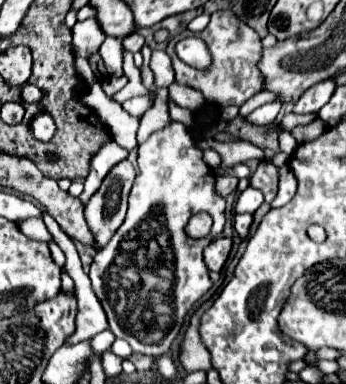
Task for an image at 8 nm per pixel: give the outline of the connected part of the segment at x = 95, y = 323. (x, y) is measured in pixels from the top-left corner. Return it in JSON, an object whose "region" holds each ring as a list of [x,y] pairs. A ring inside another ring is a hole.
{"region":[[[48,214],[44,218],[44,222],[46,222],[48,232],[56,240],[56,244],[66,254],[64,268],[70,274],[70,278],[74,280],[74,286],[76,286],[76,298],[78,298],[76,334],[68,340],[68,344],[76,344],[76,342],[88,340],[88,338],[96,336],[98,332],[106,330],[108,328],[108,320],[106,320],[106,314],[104,314],[104,310],[100,306],[100,300],[92,292],[92,284],[90,284],[88,274],[84,274],[84,270],[82,270],[82,262],[80,262],[80,256],[76,252],[74,242],[62,232],[62,228]]]}

